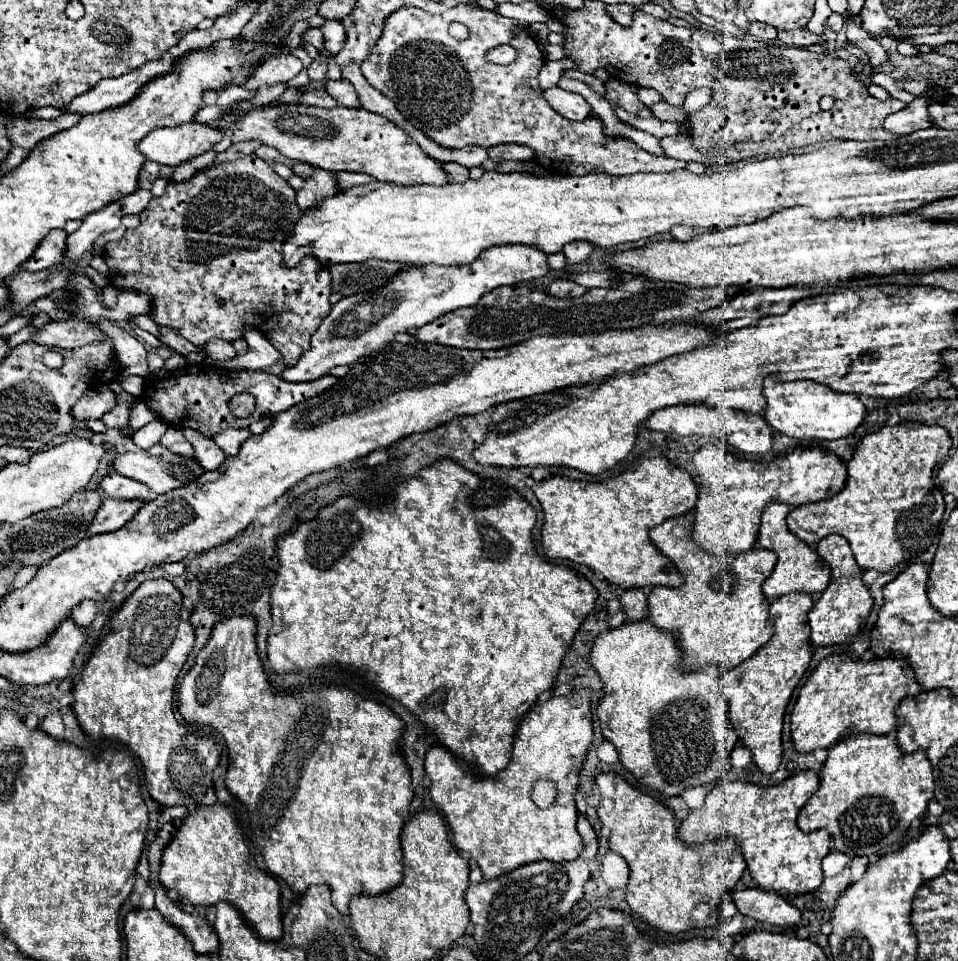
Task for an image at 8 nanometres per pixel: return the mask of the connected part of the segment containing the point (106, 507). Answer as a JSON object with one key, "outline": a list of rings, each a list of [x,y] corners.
{"outline":[[[107,498],[103,506],[97,510],[97,516],[87,530],[89,536],[119,530],[123,524],[127,524],[133,518],[133,514],[139,512],[143,504],[145,502],[115,502],[115,498]]]}

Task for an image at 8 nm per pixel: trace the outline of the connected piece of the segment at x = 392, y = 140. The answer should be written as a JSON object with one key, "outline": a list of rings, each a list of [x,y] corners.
{"outline":[[[267,106],[257,108],[247,114],[243,114],[233,128],[233,144],[235,142],[247,142],[247,140],[259,140],[261,144],[279,150],[281,156],[297,162],[311,164],[315,168],[331,170],[331,172],[363,172],[369,174],[381,182],[393,182],[393,184],[435,184],[443,186],[449,182],[449,176],[441,168],[441,162],[429,158],[419,144],[409,138],[403,130],[395,128],[393,122],[387,122],[383,116],[375,116],[363,108],[343,108],[335,106],[331,110],[317,108],[317,106]]]}

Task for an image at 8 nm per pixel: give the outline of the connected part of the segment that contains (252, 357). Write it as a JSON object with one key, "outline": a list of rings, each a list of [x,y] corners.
{"outline":[[[245,326],[243,338],[249,344],[249,352],[243,356],[234,357],[223,362],[226,370],[263,370],[267,366],[273,366],[281,362],[281,354],[277,348],[271,346],[271,342],[253,326]]]}

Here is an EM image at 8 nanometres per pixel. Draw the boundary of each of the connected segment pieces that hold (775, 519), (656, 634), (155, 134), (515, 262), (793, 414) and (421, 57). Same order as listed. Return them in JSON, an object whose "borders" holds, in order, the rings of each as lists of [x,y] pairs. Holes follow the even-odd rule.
{"borders":[[[[773,502],[773,504],[767,504],[765,510],[763,510],[763,516],[761,516],[761,528],[759,528],[759,536],[757,536],[757,544],[761,548],[767,548],[767,550],[773,550],[777,552],[779,560],[775,564],[775,570],[773,574],[765,580],[763,584],[763,592],[767,598],[777,598],[777,596],[785,596],[785,594],[791,594],[791,592],[809,592],[809,594],[821,594],[827,584],[829,584],[829,574],[831,570],[827,568],[827,564],[819,558],[817,550],[811,548],[809,544],[801,542],[795,534],[789,532],[787,528],[787,514],[789,514],[789,506],[783,504],[783,502]]],[[[649,620],[625,622],[619,628],[601,632],[591,650],[591,664],[605,684],[605,696],[597,708],[601,732],[605,740],[615,744],[623,766],[647,788],[653,788],[665,796],[679,796],[695,784],[705,786],[719,780],[731,768],[729,760],[737,736],[723,698],[719,666],[707,664],[697,672],[683,672],[675,636],[659,630]]],[[[189,122],[173,128],[157,128],[147,134],[137,148],[147,156],[147,160],[173,168],[211,150],[221,136],[221,130],[213,130],[199,122]]],[[[497,246],[495,250],[483,251],[471,266],[443,268],[427,264],[425,270],[413,268],[399,272],[381,290],[341,298],[333,304],[329,316],[311,336],[309,352],[299,358],[299,364],[287,368],[281,378],[287,382],[317,380],[335,366],[353,364],[367,354],[383,350],[397,332],[405,332],[409,326],[425,326],[451,310],[475,306],[479,298],[493,288],[515,286],[523,280],[529,282],[545,276],[549,270],[547,254],[543,254],[543,250],[535,250],[535,246]]],[[[775,374],[767,378],[763,386],[763,396],[767,400],[763,418],[767,424],[787,436],[805,440],[837,440],[849,436],[865,418],[867,410],[855,394],[839,394],[831,392],[827,386],[821,386],[813,380],[793,380],[793,382],[779,382]]],[[[459,4],[439,16],[431,16],[419,8],[401,8],[385,20],[383,36],[363,60],[361,72],[371,86],[395,102],[413,126],[419,126],[433,142],[451,150],[463,146],[523,144],[535,150],[535,160],[551,174],[565,170],[571,176],[589,172],[627,176],[635,172],[671,172],[687,166],[679,160],[653,156],[627,138],[605,136],[603,120],[597,116],[589,116],[583,122],[559,116],[543,98],[537,82],[545,56],[533,36],[519,30],[517,24],[513,18],[503,18],[471,4]],[[453,22],[465,24],[471,38],[449,38],[447,28]],[[499,44],[509,44],[517,50],[513,64],[499,66],[487,60],[487,52]]]]}

